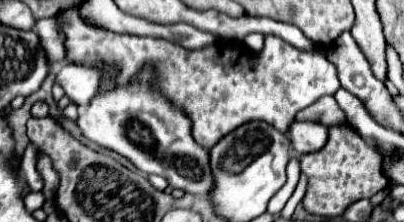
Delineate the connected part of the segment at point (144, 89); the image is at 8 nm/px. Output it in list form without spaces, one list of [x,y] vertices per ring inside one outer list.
[[[144,65],[124,87],[98,93],[88,111],[78,117],[78,127],[90,141],[130,159],[140,171],[162,175],[172,189],[204,197],[212,193],[214,175],[208,149],[192,139],[192,121],[186,111],[172,105],[156,87],[156,69],[152,65]]]

